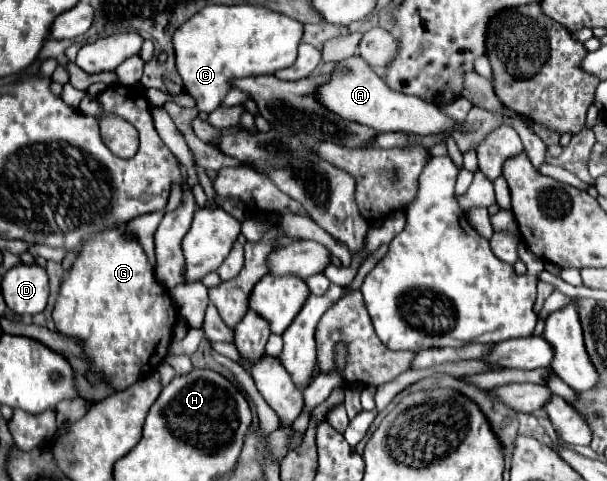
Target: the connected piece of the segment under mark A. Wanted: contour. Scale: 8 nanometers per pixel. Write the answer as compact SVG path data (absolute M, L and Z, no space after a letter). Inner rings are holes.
M359 56L347 58L337 64L337 72L331 72L331 80L319 90L319 100L341 118L367 124L377 132L407 132L427 136L443 130L453 132L457 128L465 128L465 124L455 124L451 118L447 118L435 104L427 104L419 96L389 88L385 80L379 78L373 68L367 66L367 62L363 62L363 58ZM343 68L349 68L349 72L345 72Z

